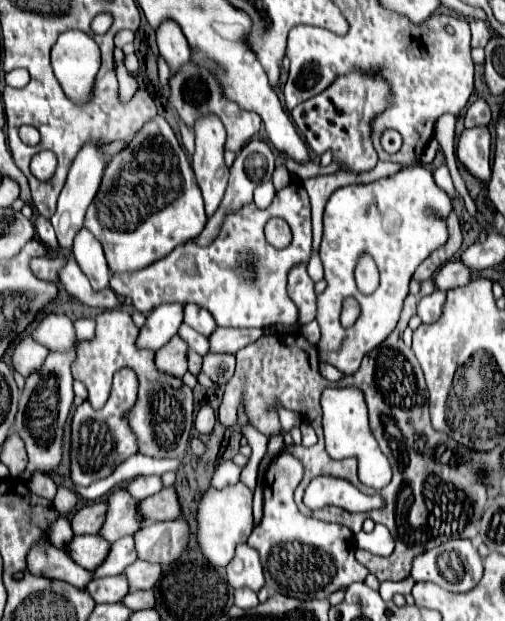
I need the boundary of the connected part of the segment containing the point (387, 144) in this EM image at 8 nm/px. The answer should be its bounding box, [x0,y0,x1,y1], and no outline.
[381,130,401,154]

